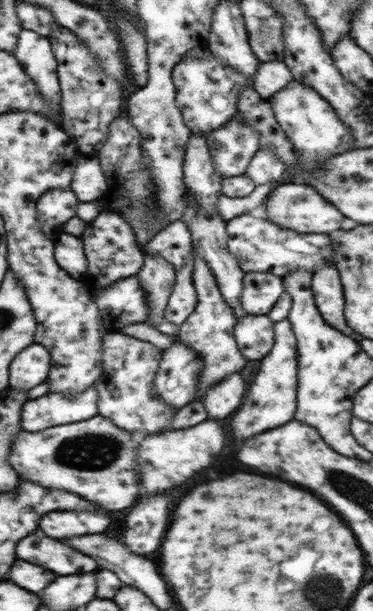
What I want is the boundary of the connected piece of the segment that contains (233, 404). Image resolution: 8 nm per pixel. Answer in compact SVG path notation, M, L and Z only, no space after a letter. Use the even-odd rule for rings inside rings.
M232 372L230 376L212 384L202 401L208 420L229 419L242 405L246 393L246 382L241 372Z

